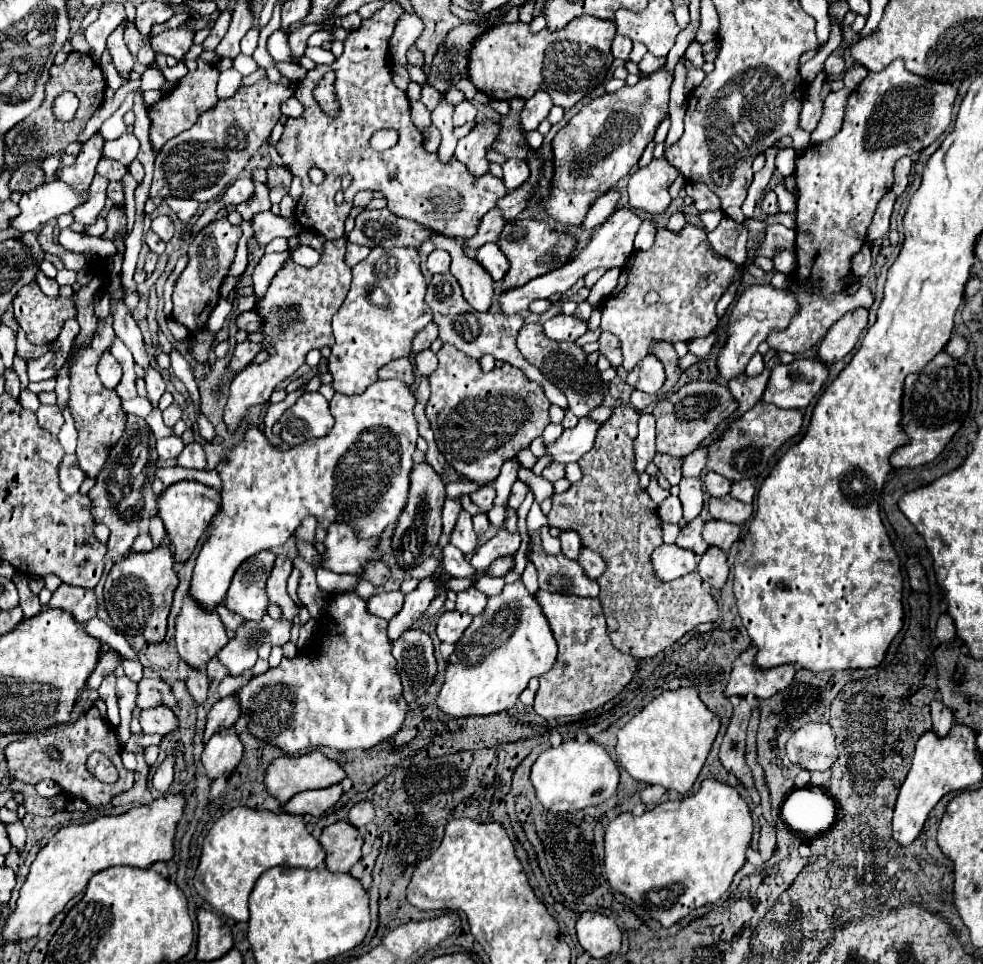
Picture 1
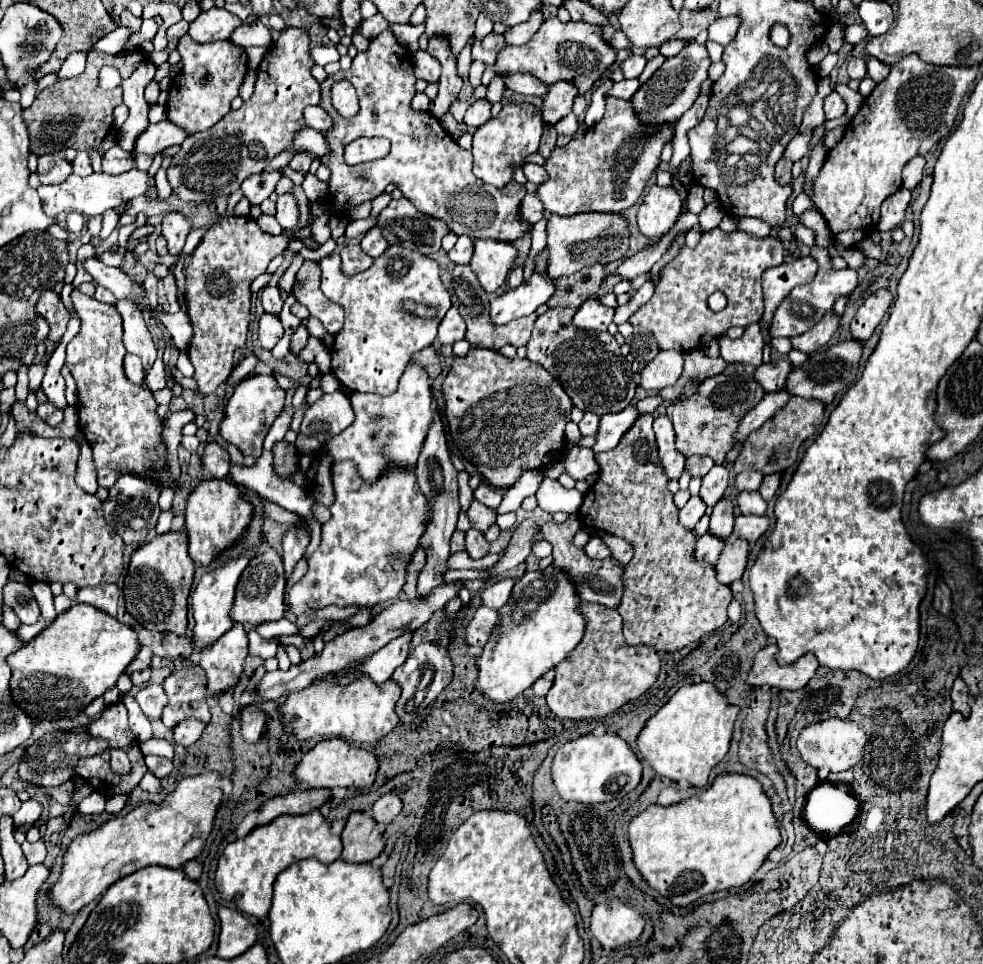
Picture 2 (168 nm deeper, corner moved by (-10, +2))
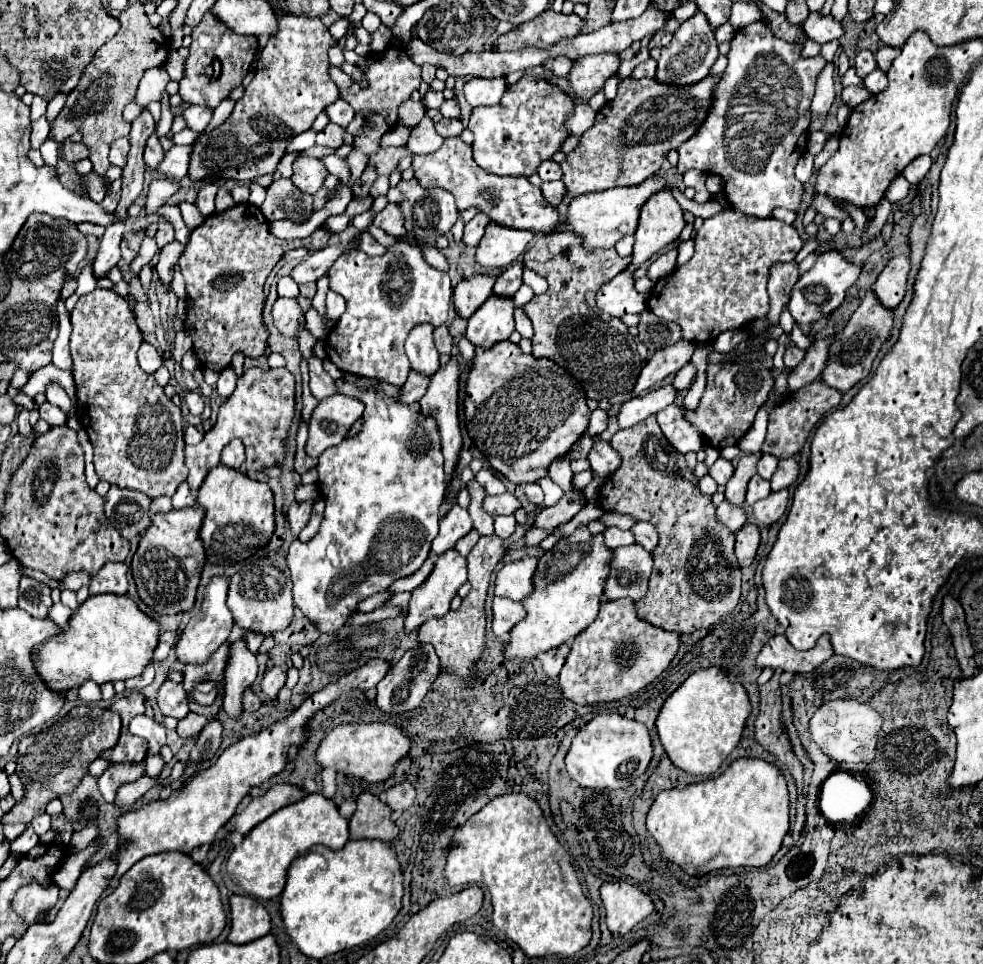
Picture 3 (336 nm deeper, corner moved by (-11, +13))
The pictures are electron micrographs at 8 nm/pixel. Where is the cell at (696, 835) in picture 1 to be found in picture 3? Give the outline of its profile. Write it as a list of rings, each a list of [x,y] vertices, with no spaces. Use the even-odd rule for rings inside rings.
[[[739,758],[717,778],[681,790],[663,790],[647,814],[647,830],[661,846],[663,856],[693,876],[707,874],[707,864],[715,856],[725,856],[727,866],[733,868],[767,866],[789,832],[785,776],[763,758]]]

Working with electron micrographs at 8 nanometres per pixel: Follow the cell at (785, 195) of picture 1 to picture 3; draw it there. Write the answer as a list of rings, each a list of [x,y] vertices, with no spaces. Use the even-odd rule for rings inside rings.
[[[755,22],[737,30],[727,60],[729,64],[715,90],[715,106],[707,122],[703,122],[695,138],[689,138],[679,148],[677,172],[685,174],[695,168],[705,174],[721,176],[725,182],[725,198],[735,210],[747,216],[771,218],[775,208],[797,210],[805,188],[795,178],[795,166],[807,150],[809,106],[817,76],[827,62],[823,56],[801,58],[801,46],[777,38],[765,22]],[[731,108],[735,122],[743,116],[747,120],[735,128],[735,136],[727,136]]]

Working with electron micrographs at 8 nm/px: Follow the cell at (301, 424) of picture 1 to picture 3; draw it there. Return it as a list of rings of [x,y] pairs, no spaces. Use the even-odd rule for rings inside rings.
[[[343,394],[321,400],[311,416],[305,450],[313,458],[319,458],[319,454],[323,454],[327,448],[341,444],[347,438],[351,426],[361,418],[361,414],[363,404]]]

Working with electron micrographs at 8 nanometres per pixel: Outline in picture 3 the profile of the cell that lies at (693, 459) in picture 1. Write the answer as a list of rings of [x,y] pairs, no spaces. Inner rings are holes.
[[[833,338],[815,340],[815,344],[807,350],[807,356],[803,358],[803,362],[791,370],[789,392],[795,392],[795,390],[803,388],[805,384],[809,384],[821,376],[823,368],[827,366],[827,360],[829,360],[831,342],[833,342]]]

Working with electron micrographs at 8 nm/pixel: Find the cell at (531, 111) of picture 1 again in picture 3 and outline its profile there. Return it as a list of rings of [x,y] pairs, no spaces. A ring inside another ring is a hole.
[[[605,52],[605,54],[593,54],[575,60],[573,70],[569,72],[571,80],[571,90],[569,94],[575,96],[577,100],[581,98],[591,98],[599,90],[603,90],[605,82],[617,74],[621,64],[619,54]]]

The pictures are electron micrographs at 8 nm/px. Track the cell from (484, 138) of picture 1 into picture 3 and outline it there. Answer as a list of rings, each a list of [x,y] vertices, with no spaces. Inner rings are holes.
[[[523,76],[517,84],[509,86],[497,106],[473,108],[467,128],[473,132],[473,158],[489,174],[497,176],[533,176],[541,162],[551,160],[561,144],[569,138],[565,128],[567,118],[573,114],[575,100],[559,86],[537,78]]]

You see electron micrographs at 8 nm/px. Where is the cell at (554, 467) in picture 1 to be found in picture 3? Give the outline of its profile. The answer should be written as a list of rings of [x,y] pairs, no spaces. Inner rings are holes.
[[[595,440],[595,446],[589,452],[587,460],[591,462],[591,470],[601,478],[609,478],[609,474],[613,474],[621,464],[619,452],[609,442],[603,440]]]

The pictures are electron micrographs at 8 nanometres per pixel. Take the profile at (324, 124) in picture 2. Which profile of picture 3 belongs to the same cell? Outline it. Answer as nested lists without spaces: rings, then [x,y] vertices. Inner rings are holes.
[[[339,98],[337,102],[333,102],[331,106],[327,106],[327,110],[325,110],[327,114],[329,114],[329,118],[331,118],[331,122],[333,124],[339,124],[339,126],[347,126],[351,120],[353,120],[353,116],[355,116],[355,110],[349,106],[349,102],[347,100],[343,100],[343,98]]]

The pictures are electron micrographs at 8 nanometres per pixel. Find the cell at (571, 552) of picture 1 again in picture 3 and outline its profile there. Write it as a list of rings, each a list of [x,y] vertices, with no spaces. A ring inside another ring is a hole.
[[[611,526],[611,528],[607,528],[605,530],[605,542],[607,542],[607,546],[611,546],[613,550],[615,548],[619,548],[619,546],[629,546],[629,544],[633,544],[635,542],[635,536],[633,536],[633,532],[625,532],[625,530],[619,530],[619,528],[615,528],[615,526]]]

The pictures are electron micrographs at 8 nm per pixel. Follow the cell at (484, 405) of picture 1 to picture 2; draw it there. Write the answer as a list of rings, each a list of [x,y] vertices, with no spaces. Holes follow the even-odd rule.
[[[470,347],[466,357],[456,357],[444,383],[444,415],[450,437],[462,457],[470,461],[494,487],[510,487],[526,469],[540,469],[554,463],[564,449],[564,425],[570,421],[572,401],[560,383],[530,359],[506,359],[498,351]]]

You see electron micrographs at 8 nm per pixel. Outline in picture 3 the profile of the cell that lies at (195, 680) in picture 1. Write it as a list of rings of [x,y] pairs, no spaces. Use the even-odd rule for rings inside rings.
[[[247,690],[245,696],[243,696],[243,706],[245,706],[245,712],[257,712],[261,708],[263,700],[253,692],[253,690]]]

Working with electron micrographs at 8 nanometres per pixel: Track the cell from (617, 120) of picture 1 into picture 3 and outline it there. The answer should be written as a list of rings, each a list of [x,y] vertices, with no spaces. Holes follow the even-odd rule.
[[[697,12],[695,16],[691,16],[689,20],[685,20],[679,26],[679,30],[673,34],[671,44],[661,50],[661,58],[657,62],[657,76],[655,78],[661,80],[661,82],[673,82],[675,86],[699,82],[709,74],[717,56],[719,56],[719,52],[717,52],[715,34],[713,34],[705,14]]]

